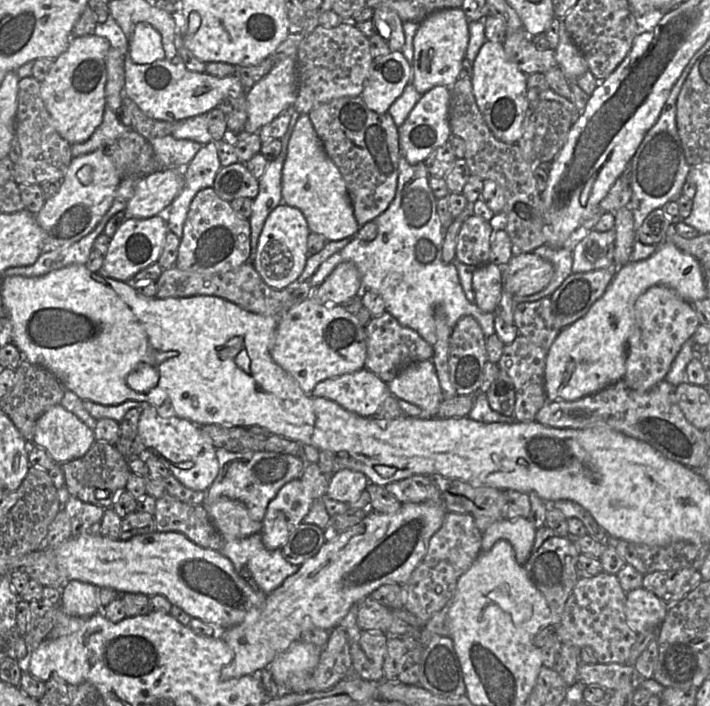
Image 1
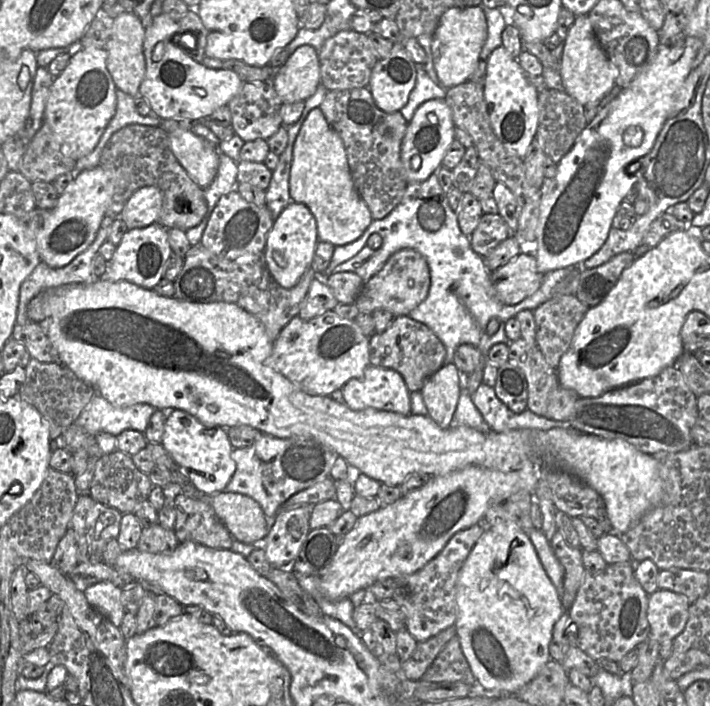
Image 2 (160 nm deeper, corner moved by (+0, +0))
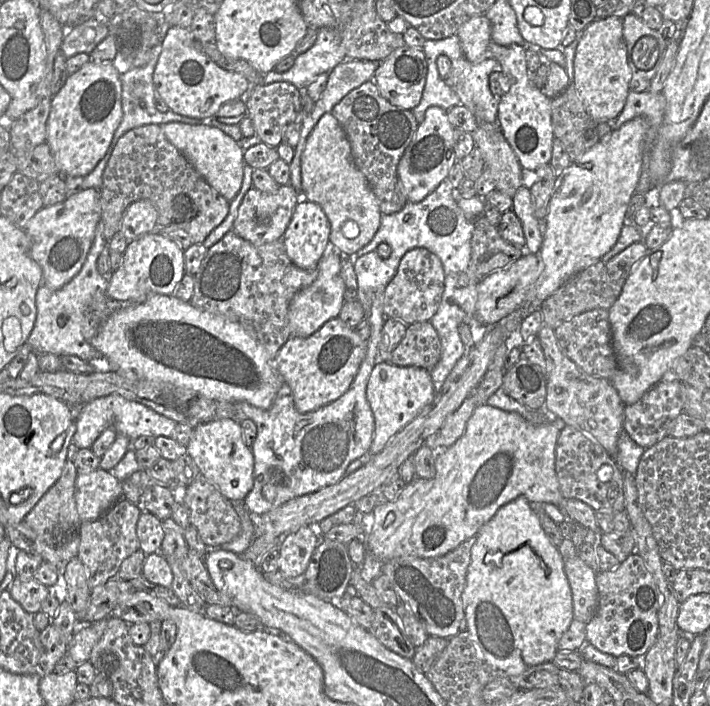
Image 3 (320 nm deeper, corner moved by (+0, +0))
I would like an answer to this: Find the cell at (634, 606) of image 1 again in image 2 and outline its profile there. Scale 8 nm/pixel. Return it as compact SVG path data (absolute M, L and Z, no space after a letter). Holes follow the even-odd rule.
M659 589L650 594L647 610L650 636L659 643L673 640L686 626L690 605L685 595L669 590Z

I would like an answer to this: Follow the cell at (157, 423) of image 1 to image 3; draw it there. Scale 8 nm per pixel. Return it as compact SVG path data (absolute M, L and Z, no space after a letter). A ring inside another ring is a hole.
M231 419L215 420L194 428L192 437L186 445L187 454L200 470L200 475L210 481L221 494L231 502L242 502L254 486L254 456L251 447L244 442L240 422Z

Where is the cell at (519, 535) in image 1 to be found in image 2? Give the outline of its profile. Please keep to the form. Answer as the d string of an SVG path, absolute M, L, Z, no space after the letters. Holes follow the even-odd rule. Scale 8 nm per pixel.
M534 528L529 532L528 536L535 547L543 568L554 584L560 598L564 591L564 567L555 556L548 539L540 529Z

